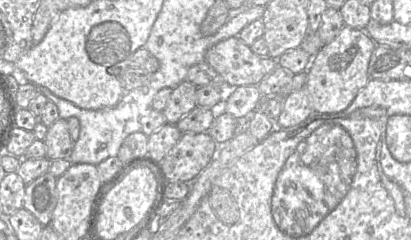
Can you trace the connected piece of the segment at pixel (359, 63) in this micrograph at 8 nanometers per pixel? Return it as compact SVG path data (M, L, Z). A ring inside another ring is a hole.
M344 26L339 34L329 43L323 44L320 50L312 57L306 71L306 90L313 113L339 113L347 109L353 102L358 92L369 81L368 67L376 43L365 30Z

